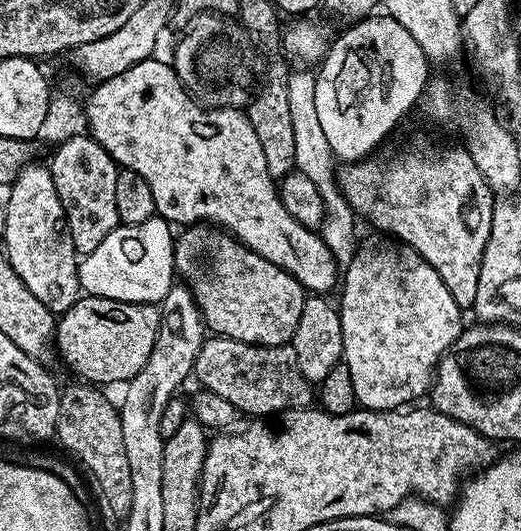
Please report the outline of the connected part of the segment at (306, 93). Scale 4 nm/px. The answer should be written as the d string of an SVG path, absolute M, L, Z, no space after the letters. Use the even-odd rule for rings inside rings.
M290 72L287 83L287 100L291 107L291 124L295 130L295 169L307 175L315 187L319 187L319 195L323 199L325 219L319 230L321 238L327 243L331 255L338 266L344 267L355 259L355 251L359 244L357 237L357 221L349 200L341 193L338 166L333 166L335 155L331 151L331 143L327 143L327 135L323 135L323 127L319 124L319 114L315 107L316 76L310 73Z

